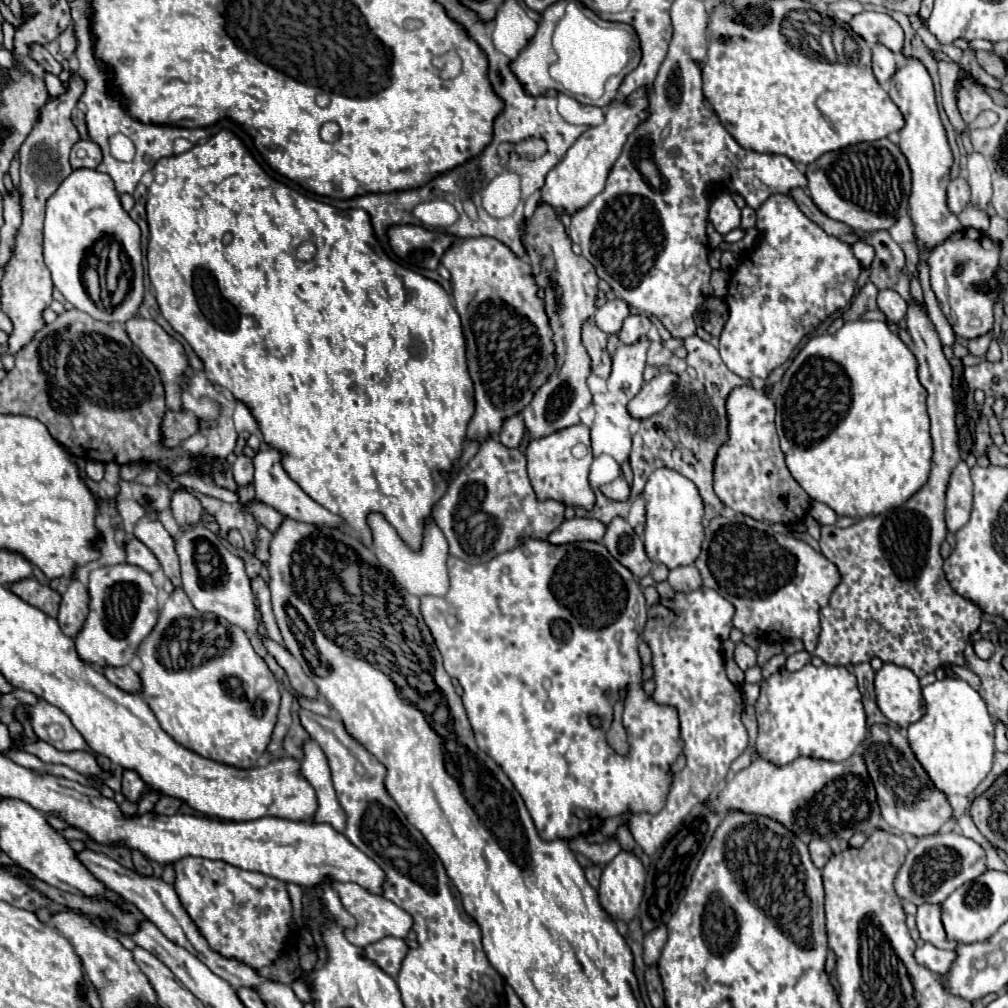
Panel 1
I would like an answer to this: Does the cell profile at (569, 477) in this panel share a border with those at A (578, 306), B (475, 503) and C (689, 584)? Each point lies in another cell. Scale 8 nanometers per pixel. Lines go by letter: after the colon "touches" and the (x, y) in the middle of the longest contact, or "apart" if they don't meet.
A: touches (555, 431)
B: touches (533, 488)
C: apart

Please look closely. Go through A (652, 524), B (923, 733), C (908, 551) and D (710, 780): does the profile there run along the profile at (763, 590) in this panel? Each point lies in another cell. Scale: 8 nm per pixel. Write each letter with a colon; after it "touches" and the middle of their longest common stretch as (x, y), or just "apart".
A: touches (701, 544)
B: apart
C: touches (829, 596)
D: touches (725, 599)

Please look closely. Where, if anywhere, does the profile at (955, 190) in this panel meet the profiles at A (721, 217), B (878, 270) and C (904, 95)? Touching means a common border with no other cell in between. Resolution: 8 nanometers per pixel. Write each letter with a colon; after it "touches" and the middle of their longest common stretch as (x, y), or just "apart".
A: apart
B: apart
C: touches (946, 200)

